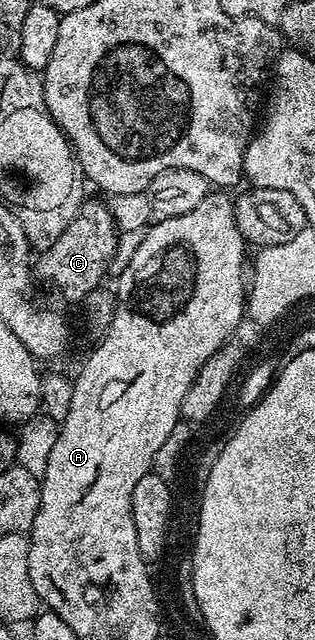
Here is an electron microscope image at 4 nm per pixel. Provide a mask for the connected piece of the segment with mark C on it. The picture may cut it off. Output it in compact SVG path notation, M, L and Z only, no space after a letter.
M90 200L83 201L78 215L64 229L63 235L50 248L37 255L38 263L35 261L32 266L33 277L37 281L39 278L48 289L55 290L58 294L66 294L68 301L82 304L90 292L103 285L102 277L107 277L118 238L119 231L115 227L113 216L110 215L107 205L90 202Z

